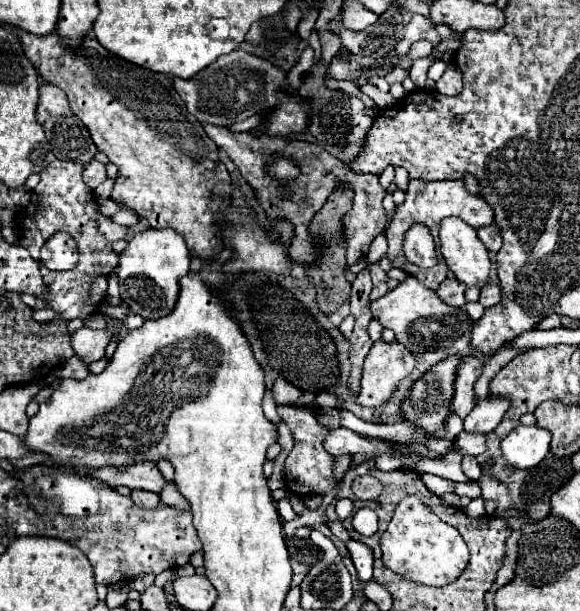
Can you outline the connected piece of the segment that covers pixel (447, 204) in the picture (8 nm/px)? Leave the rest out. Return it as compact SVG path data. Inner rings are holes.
M413 179L409 181L407 185L407 193L405 193L405 201L401 205L395 207L395 213L393 213L393 219L385 231L385 237L389 241L389 249L387 249L387 257L389 261L393 263L393 267L397 269L403 269L407 271L409 275L417 277L421 283L425 283L429 289L437 289L437 285L447 277L447 261L439 255L439 265L435 265L432 268L421 268L413 263L409 263L405 259L405 255L401 253L401 237L405 233L405 229L409 229L409 225L413 225L415 221L423 221L425 225L429 225L433 237L437 239L439 237L439 225L445 217L459 217L463 219L465 223L469 223L471 227L483 227L483 225L491 225L493 223L493 211L489 209L489 205L485 203L483 197L475 197L471 195L463 181L457 179L457 181L421 181L421 179Z

